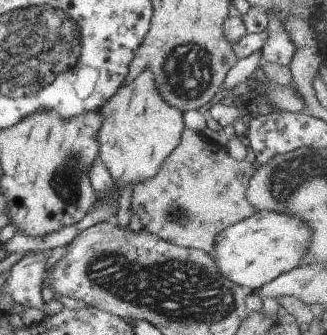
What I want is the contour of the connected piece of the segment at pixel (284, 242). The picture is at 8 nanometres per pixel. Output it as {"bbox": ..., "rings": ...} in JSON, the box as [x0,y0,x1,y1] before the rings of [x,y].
{"bbox":[210,212,311,292],"rings":[[[254,212],[249,218],[216,234],[210,256],[224,279],[247,292],[254,292],[280,274],[299,267],[311,242],[311,232],[295,217],[276,212]]]}

